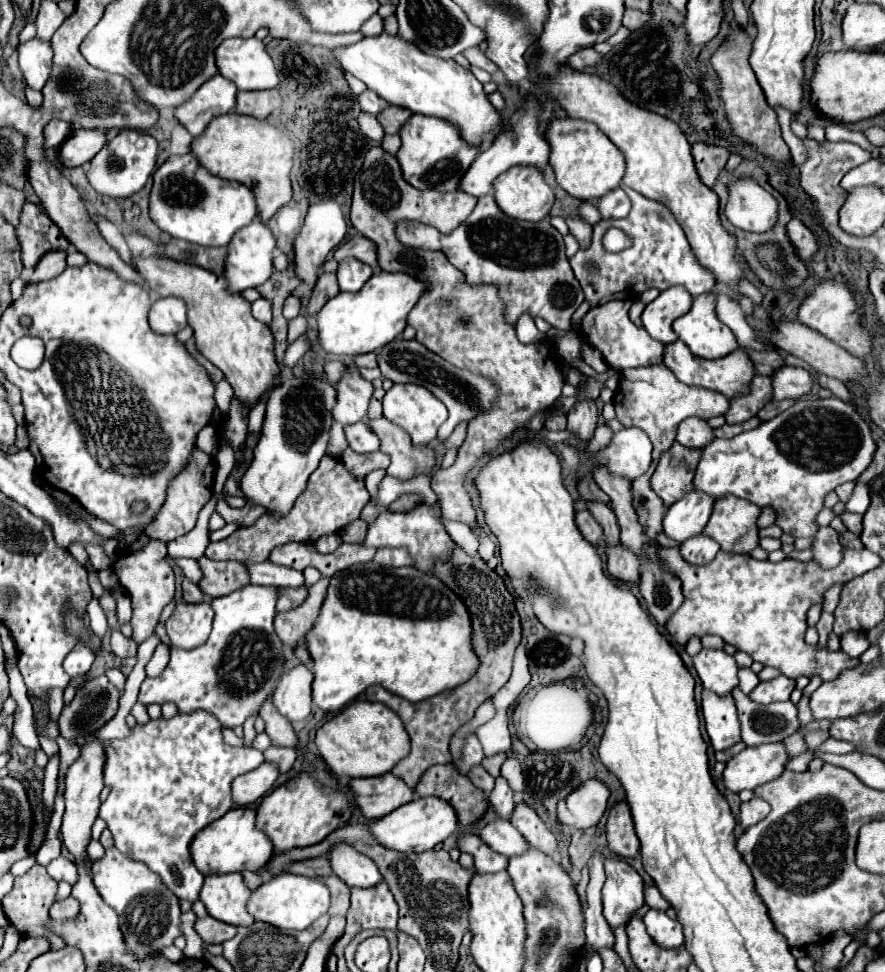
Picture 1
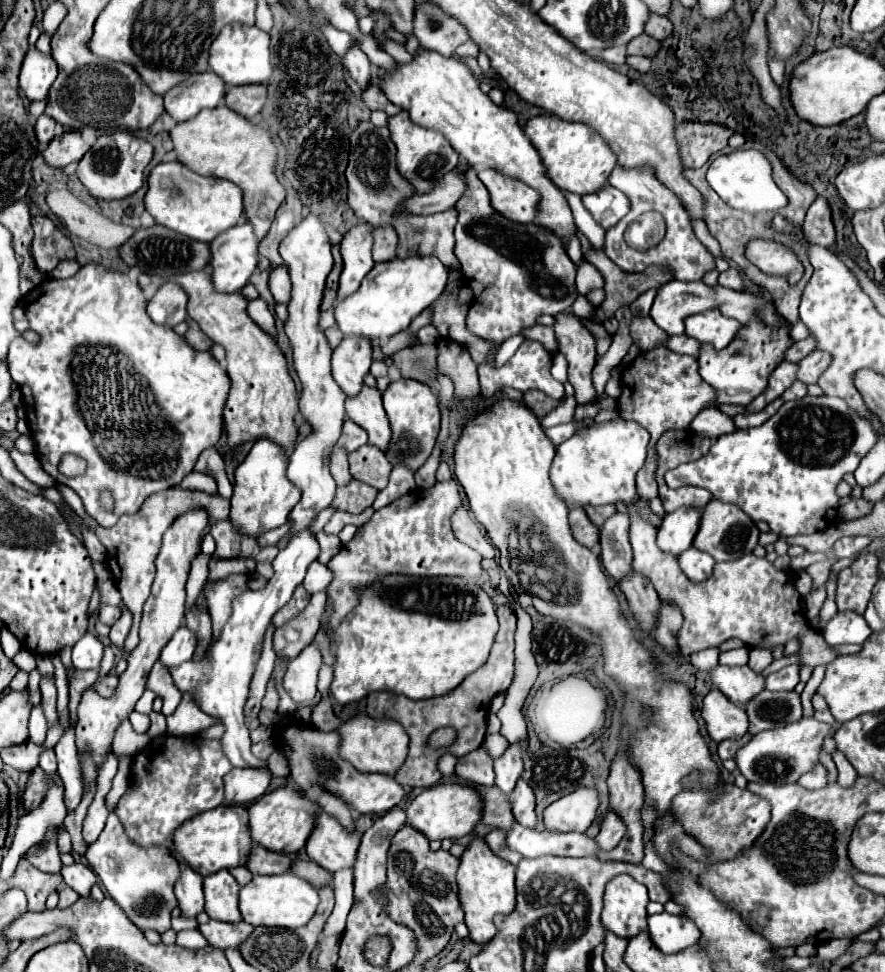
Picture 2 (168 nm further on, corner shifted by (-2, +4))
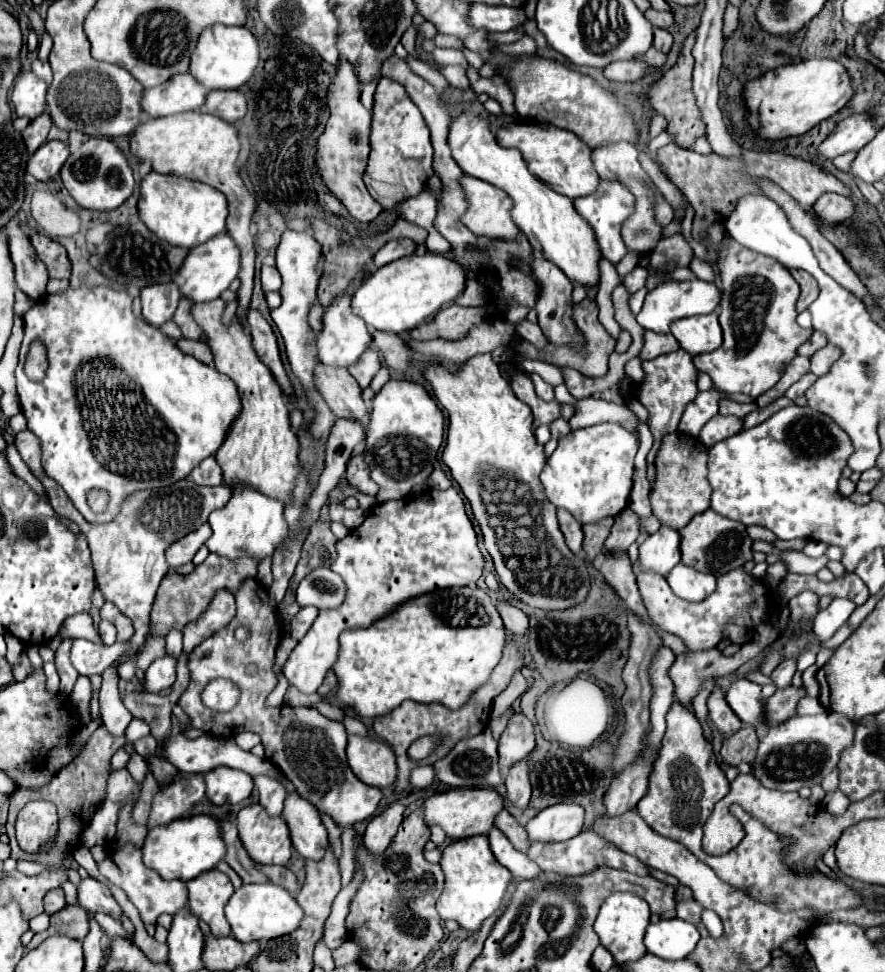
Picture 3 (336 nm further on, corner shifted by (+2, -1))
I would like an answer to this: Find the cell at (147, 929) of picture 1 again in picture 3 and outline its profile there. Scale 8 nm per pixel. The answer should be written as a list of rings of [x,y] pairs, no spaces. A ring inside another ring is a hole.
[[[132,843],[108,849],[106,851],[106,859],[98,861],[98,871],[112,885],[118,885],[128,895],[128,899],[136,905],[136,909],[140,911],[140,919],[146,925],[156,925],[156,919],[162,913],[170,913],[170,915],[178,913],[186,905],[186,901],[188,901],[186,883],[182,883],[182,881],[164,881],[158,873],[154,873],[150,867],[144,865],[142,849],[134,847]]]

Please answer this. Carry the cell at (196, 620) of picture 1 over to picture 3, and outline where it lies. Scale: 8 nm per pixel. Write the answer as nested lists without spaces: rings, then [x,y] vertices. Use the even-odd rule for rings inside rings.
[[[162,655],[158,657],[146,671],[146,683],[144,689],[150,693],[158,693],[162,689],[172,687],[172,683],[176,681],[176,663],[178,659],[172,655]]]

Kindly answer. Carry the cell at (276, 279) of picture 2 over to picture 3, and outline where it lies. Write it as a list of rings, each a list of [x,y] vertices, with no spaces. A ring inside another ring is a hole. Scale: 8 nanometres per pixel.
[[[262,265],[262,289],[268,293],[268,291],[280,291],[280,287],[282,287],[282,279],[278,269]]]

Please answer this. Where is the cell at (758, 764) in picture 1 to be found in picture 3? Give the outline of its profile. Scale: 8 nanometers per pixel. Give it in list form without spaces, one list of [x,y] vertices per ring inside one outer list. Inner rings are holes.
[[[822,713],[812,717],[794,715],[778,727],[770,727],[760,739],[752,775],[768,789],[798,791],[800,787],[814,787],[838,765],[840,751],[852,743],[854,723],[838,713]]]

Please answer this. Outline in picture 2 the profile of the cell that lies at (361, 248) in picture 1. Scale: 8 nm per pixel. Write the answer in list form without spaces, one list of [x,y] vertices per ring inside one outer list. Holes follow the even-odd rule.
[[[378,228],[374,230],[374,262],[388,262],[396,258],[398,248],[398,234],[392,228]]]

